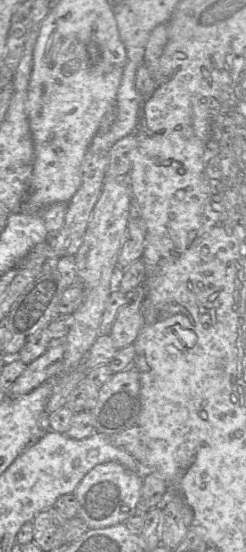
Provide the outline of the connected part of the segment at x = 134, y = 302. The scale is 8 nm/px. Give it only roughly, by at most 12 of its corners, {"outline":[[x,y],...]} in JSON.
{"outline":[[145,286],[125,296],[109,334],[118,350],[139,334]]}

